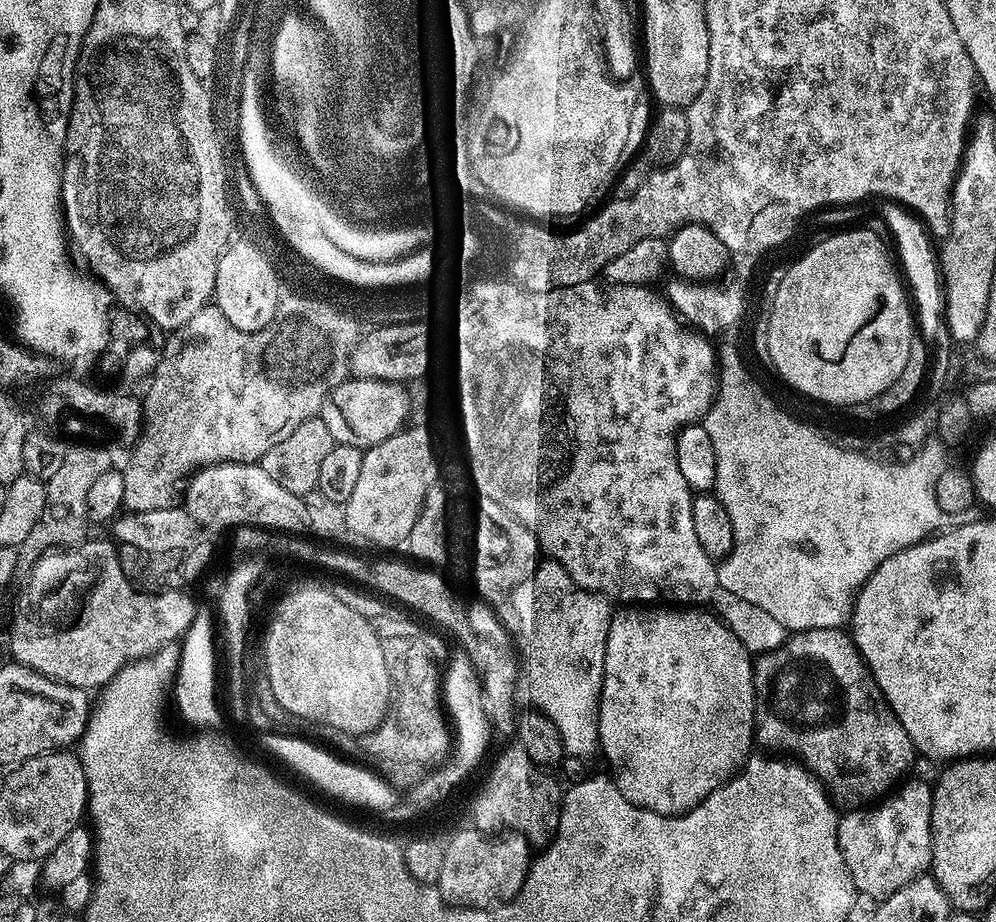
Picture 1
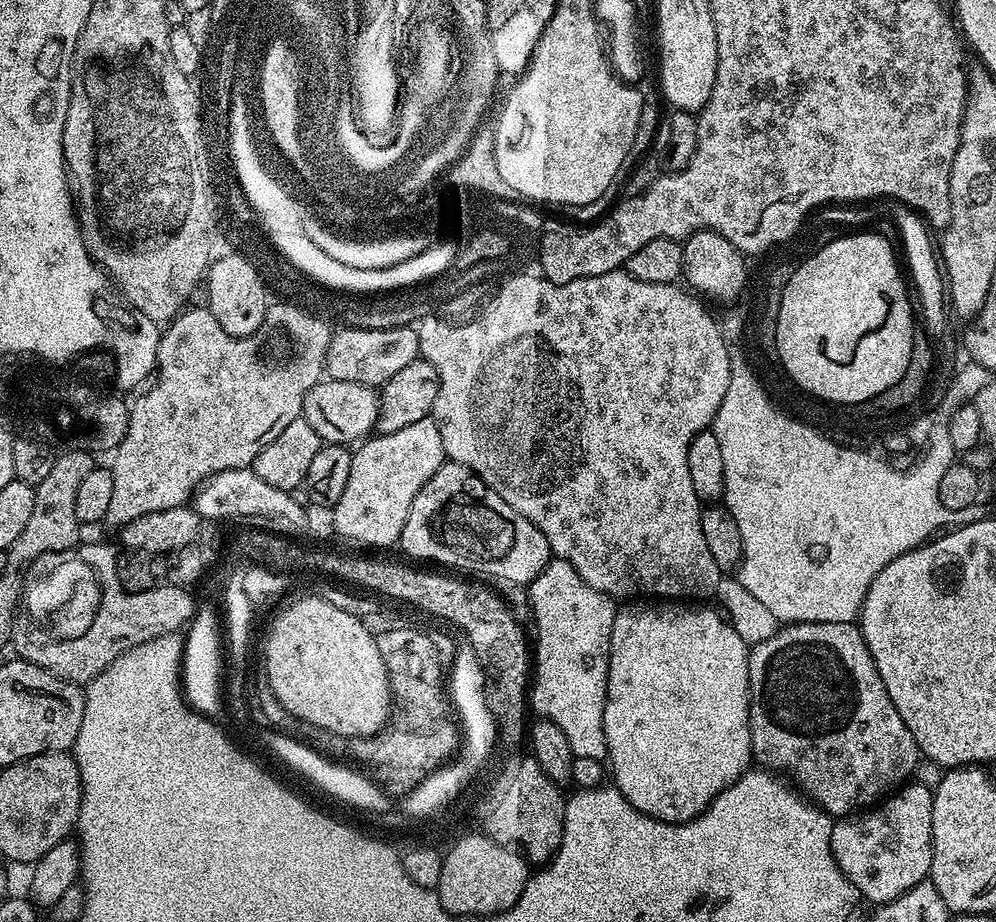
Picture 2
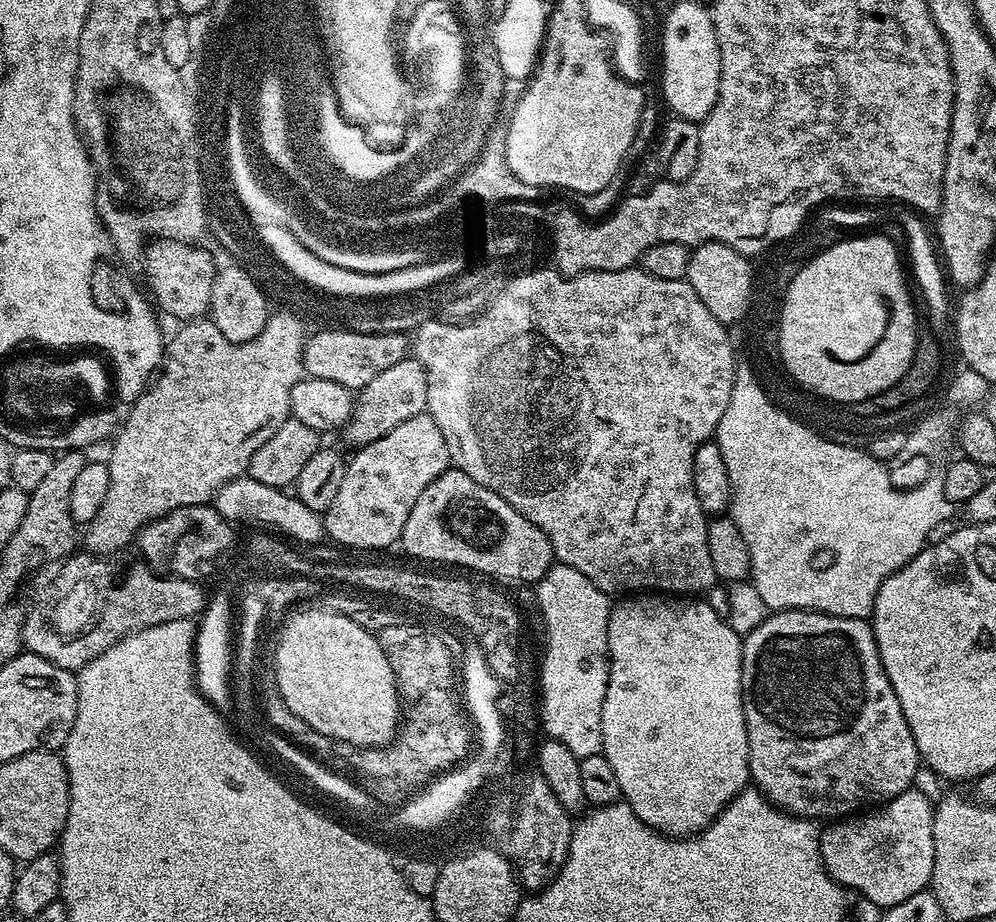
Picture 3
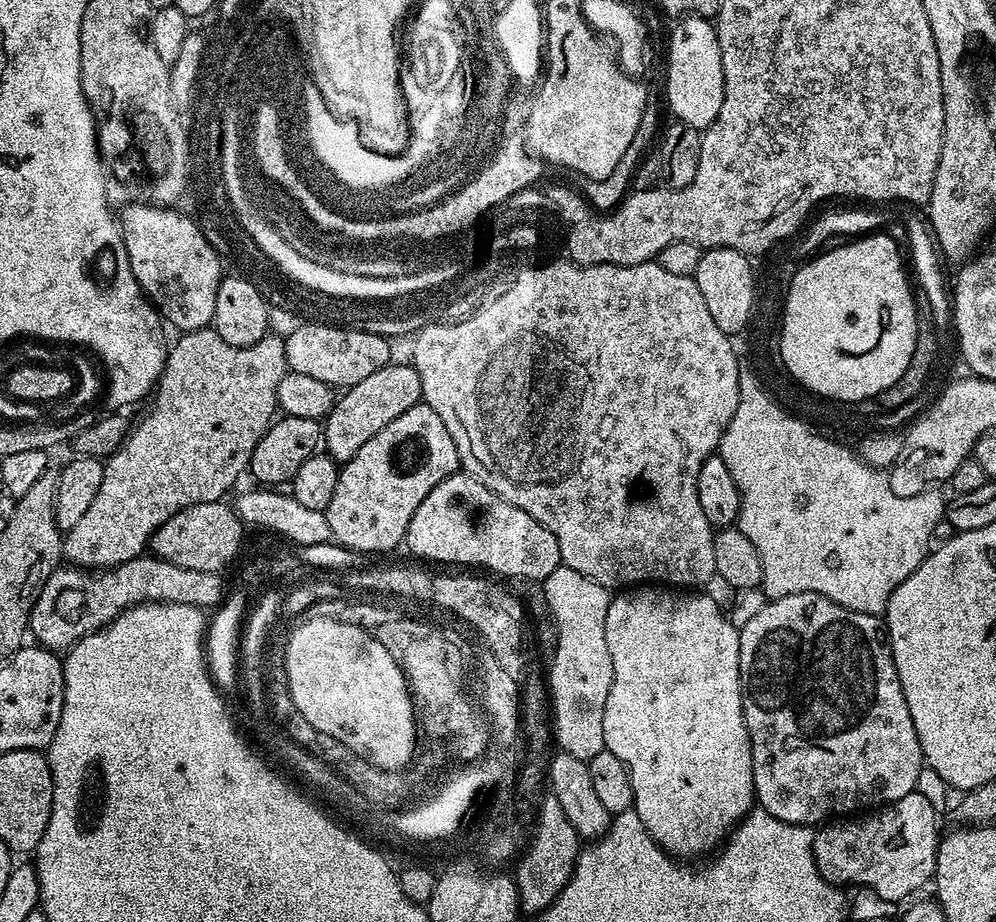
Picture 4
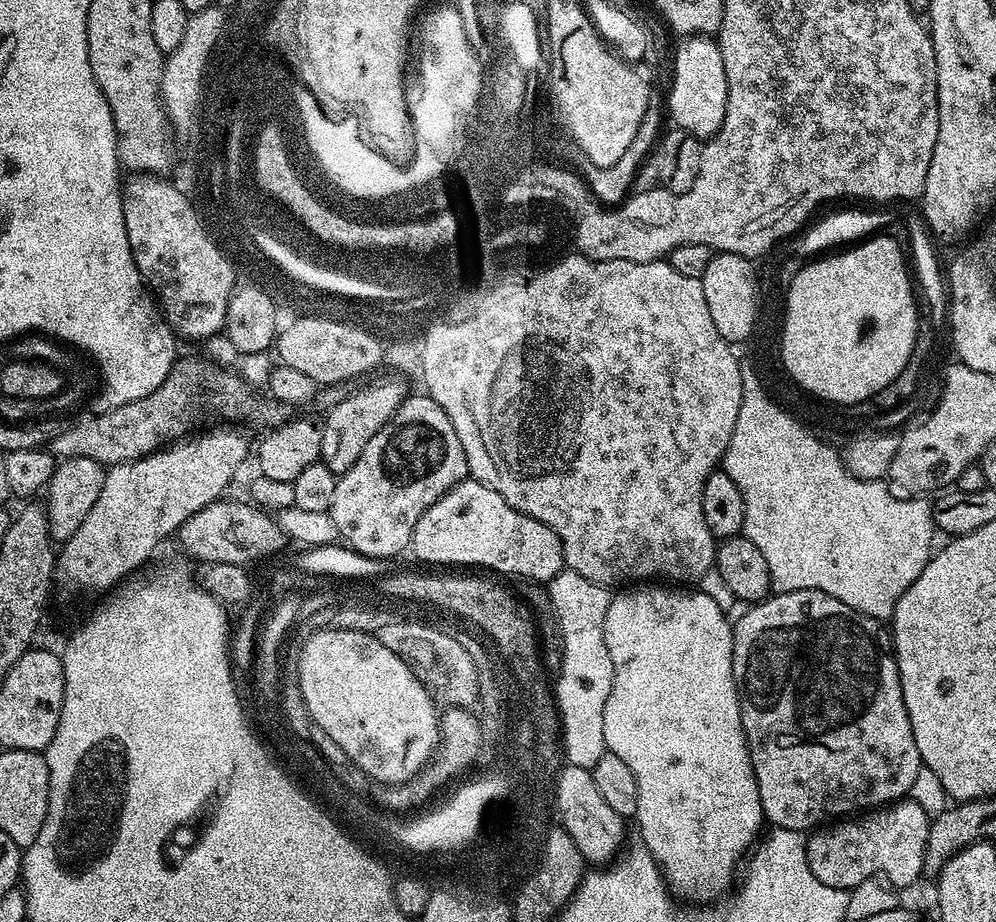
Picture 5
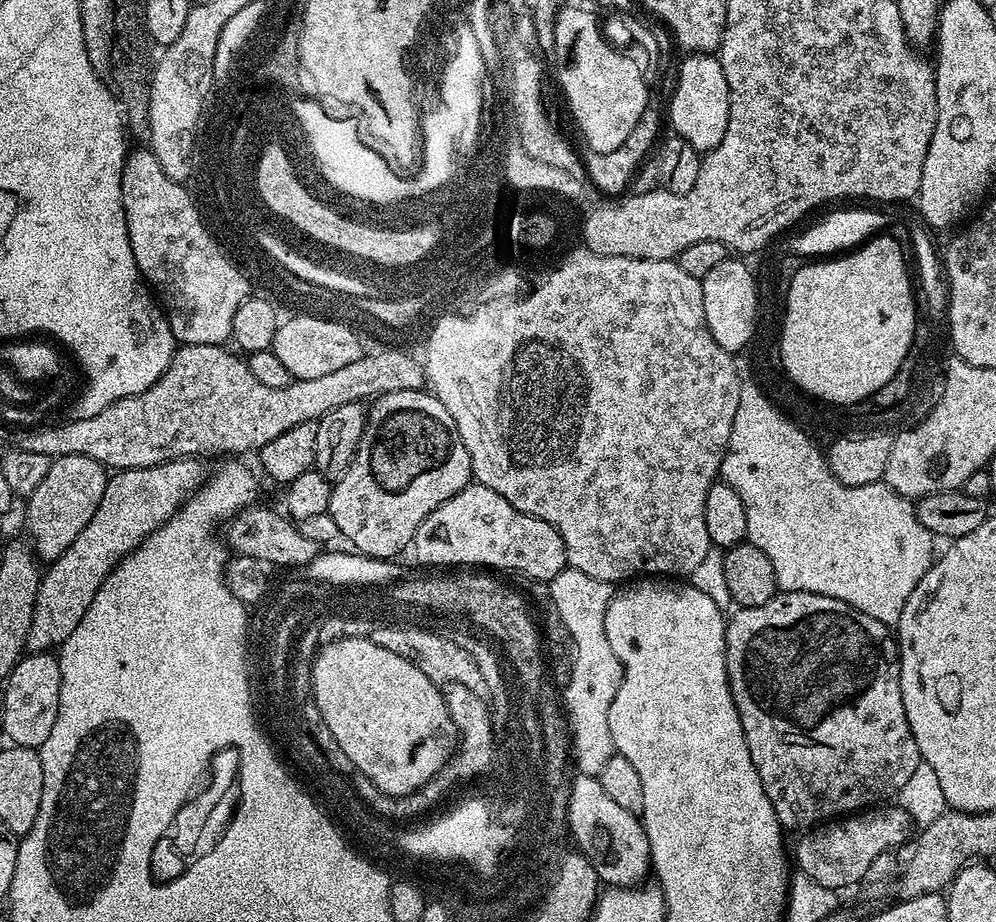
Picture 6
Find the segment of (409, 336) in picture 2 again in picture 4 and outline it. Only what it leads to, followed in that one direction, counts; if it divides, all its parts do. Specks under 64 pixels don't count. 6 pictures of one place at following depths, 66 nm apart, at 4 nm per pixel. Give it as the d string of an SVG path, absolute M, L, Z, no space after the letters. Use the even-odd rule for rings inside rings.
M307 322L292 330L284 340L289 369L318 378L318 382L326 382L336 390L350 390L358 382L368 381L370 374L382 370L393 359L392 348L388 345L391 343L378 334L362 334L358 330Z

